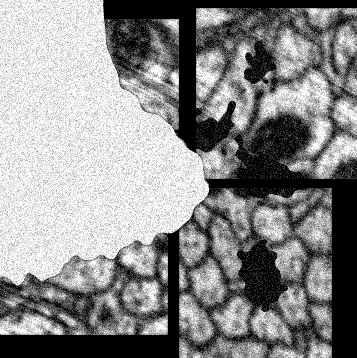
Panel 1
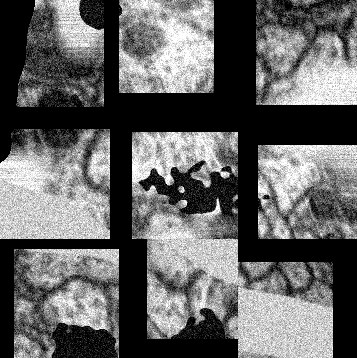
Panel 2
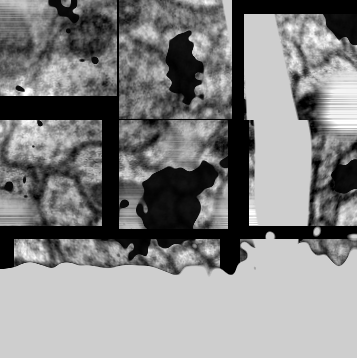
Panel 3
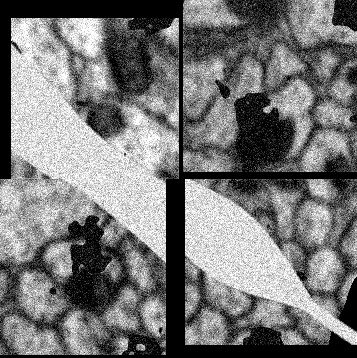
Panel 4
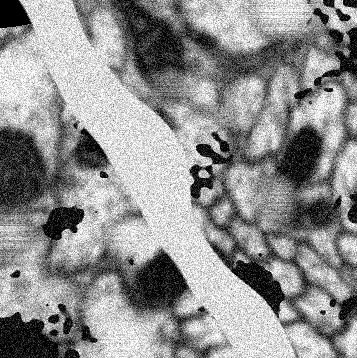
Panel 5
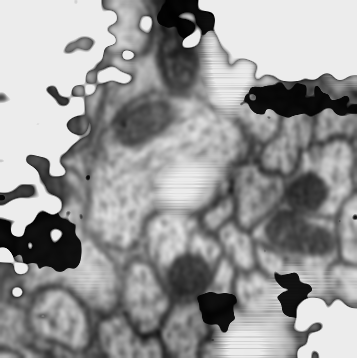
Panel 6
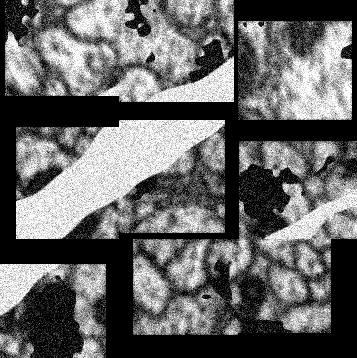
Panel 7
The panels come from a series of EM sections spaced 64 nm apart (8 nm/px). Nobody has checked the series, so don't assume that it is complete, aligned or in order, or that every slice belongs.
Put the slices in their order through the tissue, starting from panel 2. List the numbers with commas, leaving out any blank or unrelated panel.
2, 4, 3, 1, 5, 6, 7

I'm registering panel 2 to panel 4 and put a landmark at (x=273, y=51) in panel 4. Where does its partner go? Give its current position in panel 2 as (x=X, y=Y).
(x=354, y=22)

